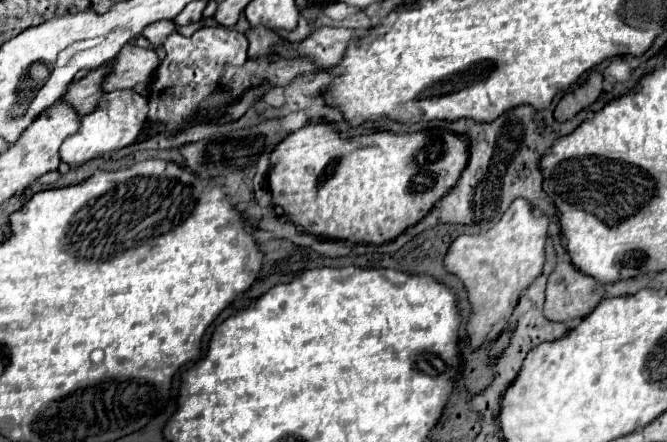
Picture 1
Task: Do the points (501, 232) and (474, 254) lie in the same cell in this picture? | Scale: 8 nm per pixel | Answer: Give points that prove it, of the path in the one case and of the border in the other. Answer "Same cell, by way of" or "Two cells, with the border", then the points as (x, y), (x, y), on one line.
Same cell, by way of (494, 252)

